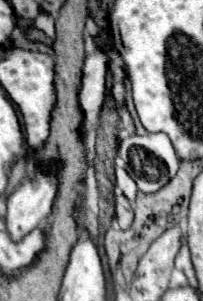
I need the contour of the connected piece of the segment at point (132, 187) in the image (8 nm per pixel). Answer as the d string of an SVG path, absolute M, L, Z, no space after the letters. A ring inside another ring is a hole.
M116 168L116 186L122 190L122 194L134 202L136 200L136 194L138 194L138 188L136 188L136 182L126 174L126 170L122 168Z

